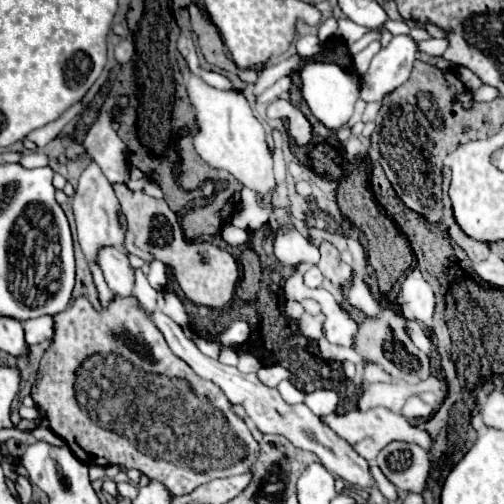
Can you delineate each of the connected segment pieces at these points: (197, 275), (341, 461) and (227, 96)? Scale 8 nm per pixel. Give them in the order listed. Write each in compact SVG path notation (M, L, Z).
M114 185L118 201L122 205L124 215L128 217L128 233L126 233L126 251L146 261L160 259L168 267L172 267L176 281L180 283L184 295L196 303L210 309L224 309L234 297L234 287L240 279L238 265L234 257L225 249L208 243L188 243L182 235L182 229L176 221L176 213L170 211L166 201L144 195L142 191L132 191L126 185Z
M156 311L154 315L150 315L150 319L158 325L158 329L162 329L170 349L174 351L174 355L178 355L180 359L184 359L202 379L210 379L214 381L228 397L230 403L242 403L248 417L256 423L256 427L262 431L262 433L276 433L276 435L284 435L288 437L290 443L294 443L296 447L304 449L304 451L312 451L318 455L320 463L332 473L336 473L338 477L342 477L344 481L350 481L354 485L360 485L360 487L370 487L374 485L374 479L368 471L368 461L364 457L360 457L346 441L342 441L332 429L326 429L326 425L322 425L322 421L304 405L288 405L278 389L272 389L272 387L266 387L254 373L242 373L238 371L236 367L230 367L230 365L224 365L220 363L218 359L210 359L206 357L182 331L182 327L178 323L174 323L168 315L164 315L162 311Z
M188 75L188 97L196 109L196 119L200 125L200 131L194 137L196 153L210 167L228 171L254 193L270 195L276 189L272 147L266 139L262 123L252 115L244 95L238 91L214 89L196 75Z

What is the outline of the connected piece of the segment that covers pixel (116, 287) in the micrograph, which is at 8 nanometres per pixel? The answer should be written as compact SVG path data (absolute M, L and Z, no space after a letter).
M100 247L98 249L98 265L104 273L106 285L118 295L132 295L134 273L128 263L128 255L118 251L116 247Z

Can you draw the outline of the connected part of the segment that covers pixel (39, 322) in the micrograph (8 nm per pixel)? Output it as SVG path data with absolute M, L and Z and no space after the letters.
M50 315L26 319L22 321L22 327L24 327L24 339L28 345L52 339L52 317Z

